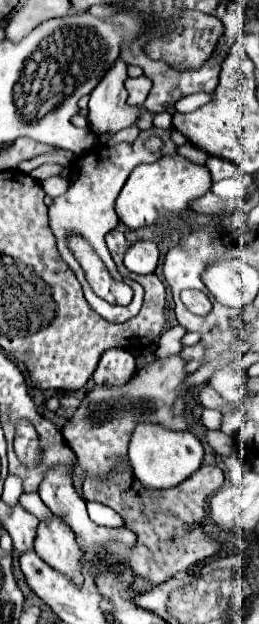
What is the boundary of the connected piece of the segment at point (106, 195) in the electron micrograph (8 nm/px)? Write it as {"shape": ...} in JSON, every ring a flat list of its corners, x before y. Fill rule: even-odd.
{"shape":[[154,126,154,128,150,128,150,130,142,130,132,146,126,144,126,142,120,142,120,144,116,144,116,146,98,144,98,152,96,152,96,150,84,152,84,154,82,154,80,158,76,158,76,162,74,162,76,168,72,168,70,182,68,182,68,190,66,190,62,196,54,198,52,206,48,208,50,228,52,228,52,234,56,236,56,246,58,246,58,252,60,252,60,256,62,256,62,260,72,268,72,272,74,272,76,278,80,280,88,304,90,304,102,318,106,318,108,322,126,322,126,320,134,318,134,316,140,312,142,300,144,300,144,288,142,288,138,282,134,282,134,280,130,280,130,278,124,278,124,276,116,270,116,264,114,264,114,260,112,260,112,256,110,256,110,252,108,252,108,248,106,248,106,244,104,244,104,236,106,236,110,230,114,230,116,224,118,224,118,216,116,216,116,212,114,212,114,200,116,200,116,196,120,194,120,190,122,190,124,182,128,180,130,172,132,172,138,164,156,162,160,156,176,154,176,144,172,142,172,132,174,132,174,130,162,130,162,128,156,128,156,126],[152,134,158,134,158,136,164,140,164,148,162,148,160,154,150,154,150,152,144,148,144,140,146,140,148,136,152,136],[70,234,82,234,82,236,92,244,92,248,96,250,96,254,102,258,102,262,104,262,106,268,110,270,112,278,116,278,116,280,120,280,120,282,126,282,126,284,134,290,132,304,128,304,128,306,112,306,112,304,108,304,106,300,102,300,100,296,94,294,94,290,90,288,90,284,88,284,88,280,86,280,86,276,84,276,80,264,74,260,72,252,68,250,68,236,70,236]]}

